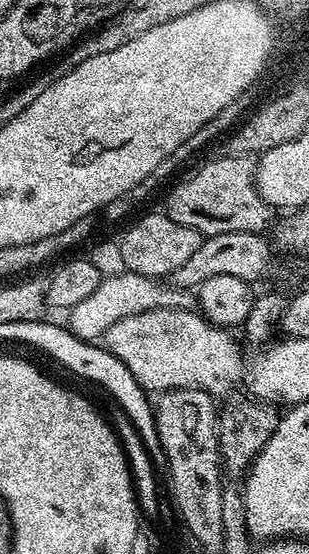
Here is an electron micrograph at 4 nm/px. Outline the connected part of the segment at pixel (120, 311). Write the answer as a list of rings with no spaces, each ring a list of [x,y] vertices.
[[[125,271],[116,276],[105,277],[85,301],[79,302],[78,305],[71,308],[69,328],[80,339],[96,341],[122,317],[148,312],[150,309],[182,309],[186,311],[193,306],[194,295],[191,290],[175,285],[160,286],[164,285],[161,285],[159,280],[147,278],[142,274],[135,274],[133,271]]]

